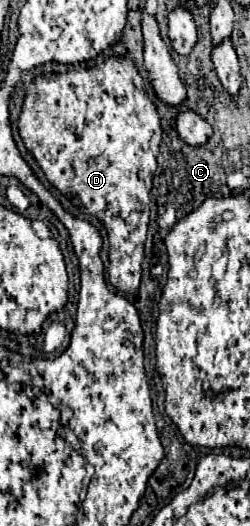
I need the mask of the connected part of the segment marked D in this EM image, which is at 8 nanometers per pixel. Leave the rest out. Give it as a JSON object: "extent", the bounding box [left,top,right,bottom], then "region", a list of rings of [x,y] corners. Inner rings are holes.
{"extent":[19,56,161,294],"region":[[[109,56],[105,58],[101,64],[95,64],[91,68],[79,68],[79,70],[69,70],[63,74],[49,74],[49,76],[39,76],[35,78],[27,90],[25,90],[25,98],[21,104],[21,114],[19,114],[19,136],[25,142],[25,148],[29,150],[29,154],[37,160],[37,164],[41,166],[43,174],[47,176],[47,180],[65,196],[77,196],[77,204],[83,212],[95,216],[107,230],[107,238],[109,238],[109,282],[121,290],[121,292],[131,292],[135,294],[139,290],[139,282],[141,282],[141,262],[143,262],[143,244],[147,238],[147,226],[149,226],[149,192],[151,192],[151,180],[153,180],[153,172],[155,172],[155,154],[159,150],[161,144],[161,124],[159,124],[159,116],[157,116],[157,108],[153,104],[153,100],[147,96],[147,88],[149,84],[137,84],[135,80],[139,78],[139,70],[135,68],[133,60],[127,56]]]}

